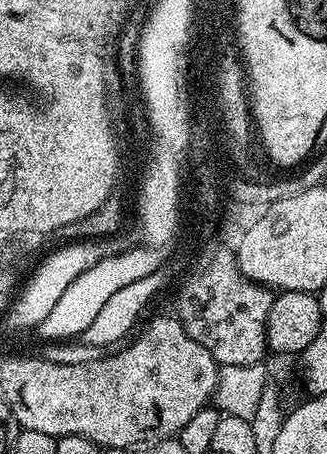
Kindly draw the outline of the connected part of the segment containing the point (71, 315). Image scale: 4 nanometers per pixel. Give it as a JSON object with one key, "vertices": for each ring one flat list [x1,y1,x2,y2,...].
{"vertices":[[157,245,146,246,137,247,131,251,129,249,120,250,122,259,116,259,113,256,110,263,106,263,105,260,99,261,95,265,91,265,91,269,87,269,87,273,79,273,79,277,75,277,74,283,65,289,65,293,60,297,57,305,54,305,49,315,38,325,37,334,40,335,40,340,67,341,80,337,87,329,87,325,91,325,91,321,95,321,99,309,103,309,103,304,115,292,135,281,140,281,142,277,151,277,151,273,162,270,161,262,165,259,164,253,160,251,162,248]]}

